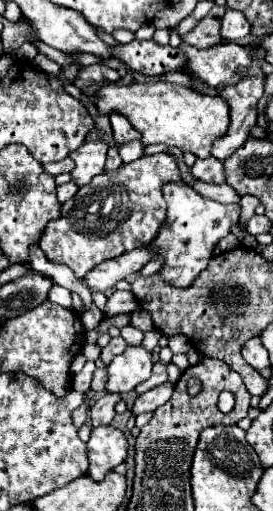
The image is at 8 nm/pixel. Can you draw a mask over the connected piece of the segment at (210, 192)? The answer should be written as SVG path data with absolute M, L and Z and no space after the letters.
M194 180L192 188L206 196L206 198L212 198L216 202L222 202L222 204L230 204L230 202L238 202L240 200L240 194L234 192L234 188L230 188L226 182L224 184L204 184L200 180Z

